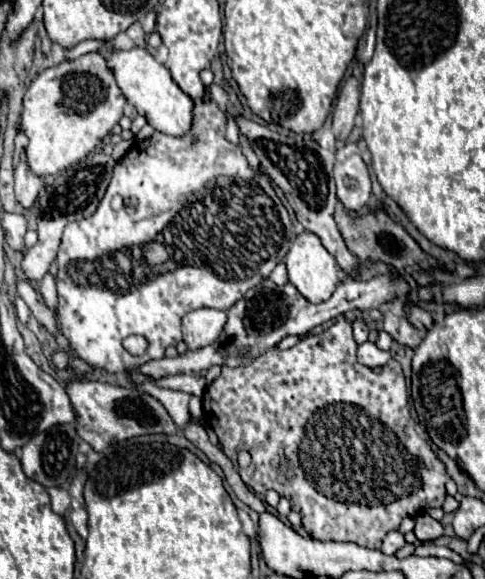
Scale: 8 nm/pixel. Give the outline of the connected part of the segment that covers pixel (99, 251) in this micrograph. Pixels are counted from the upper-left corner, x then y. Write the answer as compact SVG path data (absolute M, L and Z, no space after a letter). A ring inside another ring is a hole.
M195 101L195 123L193 123L193 129L191 129L189 135L185 135L185 137L169 137L165 133L155 131L149 139L145 139L141 143L135 143L127 151L127 155L121 161L117 161L117 165L113 169L113 179L111 179L111 183L109 183L109 187L105 191L105 197L99 203L97 211L89 219L73 221L73 223L69 223L69 227L65 227L63 237L61 237L61 245L59 245L59 253L57 253L57 265L59 265L59 271L57 271L57 295L59 295L57 319L61 323L63 335L75 347L75 353L81 359L85 359L87 363L91 363L93 367L105 369L107 373L123 373L123 371L129 371L131 367L139 367L139 365L143 365L143 363L147 363L151 359L163 359L165 357L165 349L169 345L177 345L182 340L181 321L189 311L199 309L199 307L215 307L215 309L227 311L251 287L255 287L265 277L269 277L269 273L281 261L283 241L285 241L285 251L289 249L289 233L287 233L287 229L285 229L285 225L281 221L279 201L275 201L275 197L273 197L271 181L265 175L261 175L261 173L257 173L257 171L249 167L249 163L247 163L245 155L241 153L241 147L239 145L233 145L233 143L229 143L225 139L225 125L227 125L227 117L225 117L225 113L213 101L209 101L209 103ZM141 243L145 243L147 247L149 245L155 245L153 247L155 253L143 253L145 251L145 245L141 245ZM119 255L125 257L127 261L131 261L131 265L121 265L121 261L117 261ZM129 335L143 335L143 337L147 337L149 349L147 349L145 355L133 357L131 353L127 353L125 349L121 349L121 341L125 337L129 337Z

